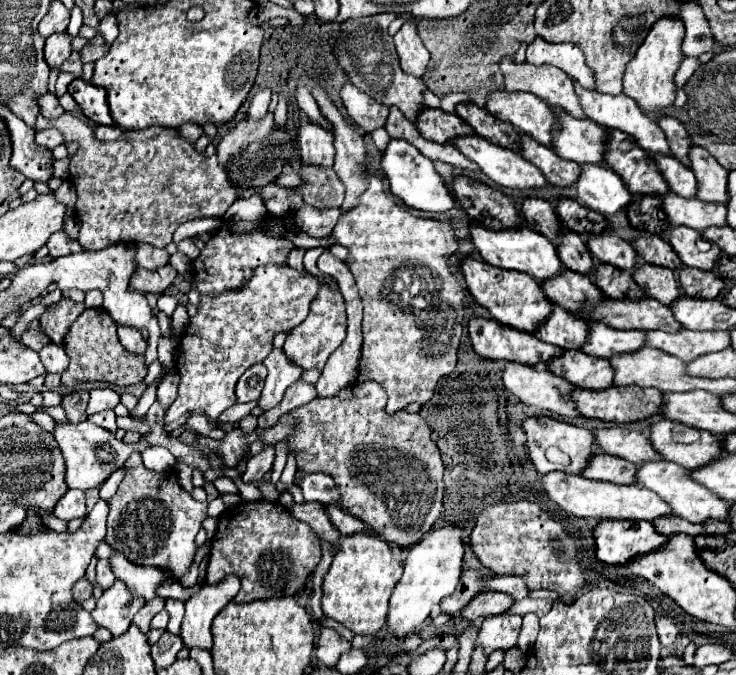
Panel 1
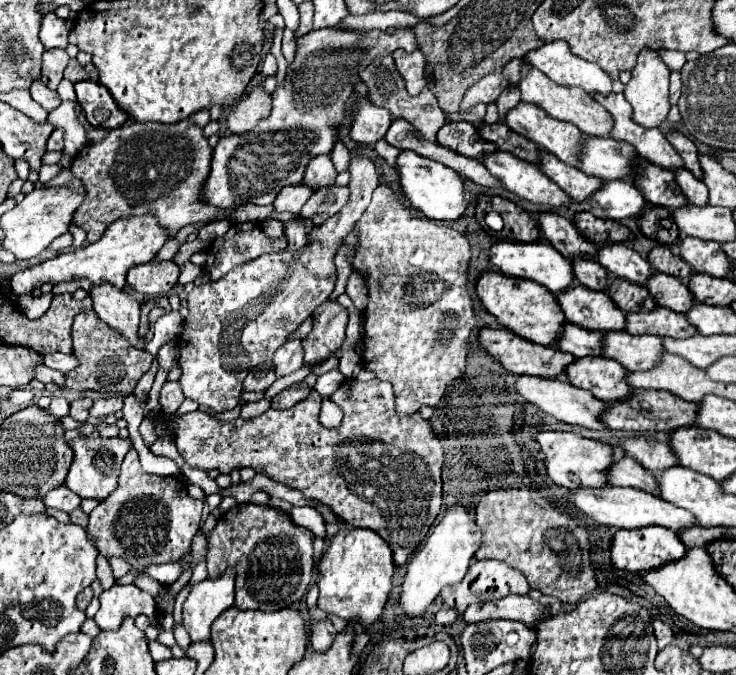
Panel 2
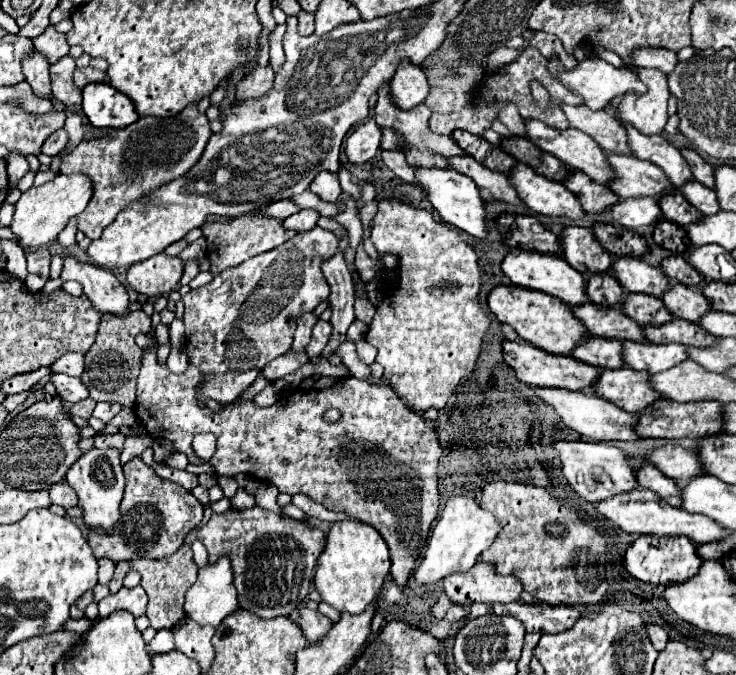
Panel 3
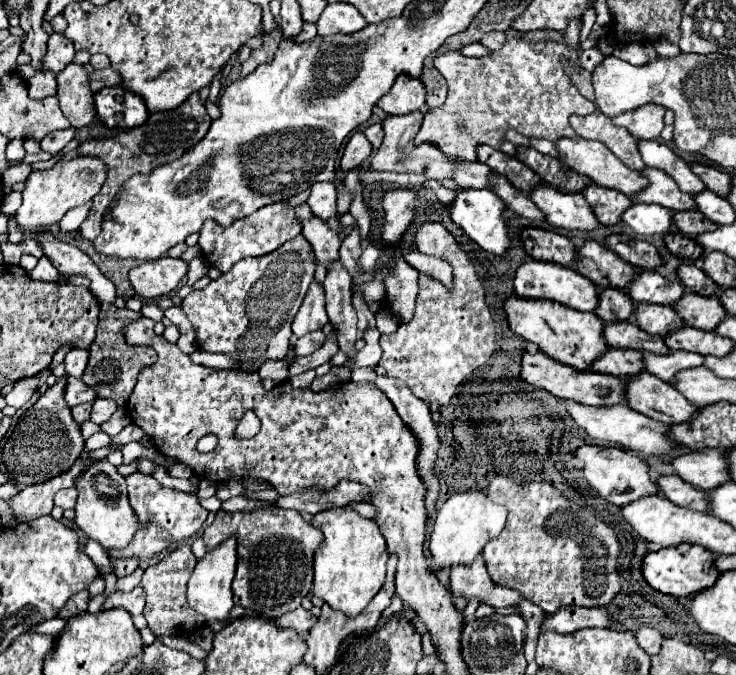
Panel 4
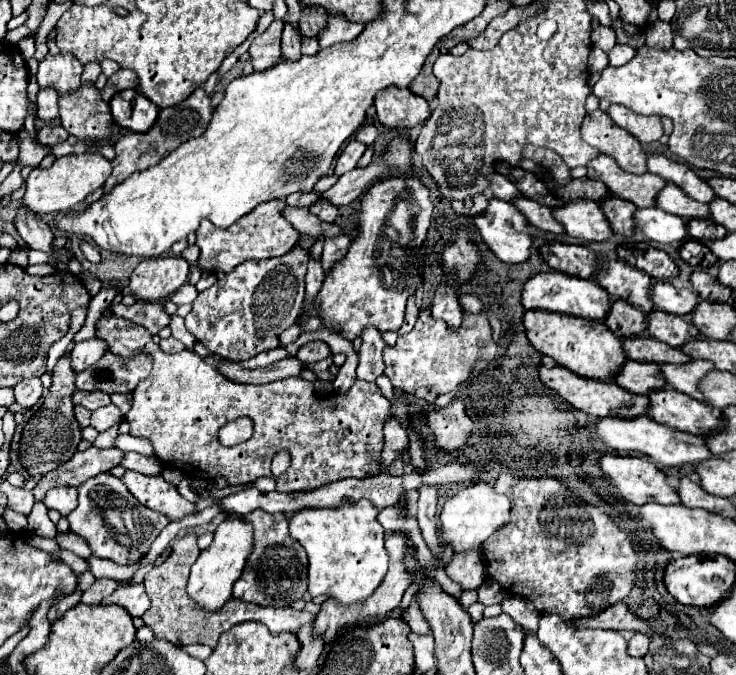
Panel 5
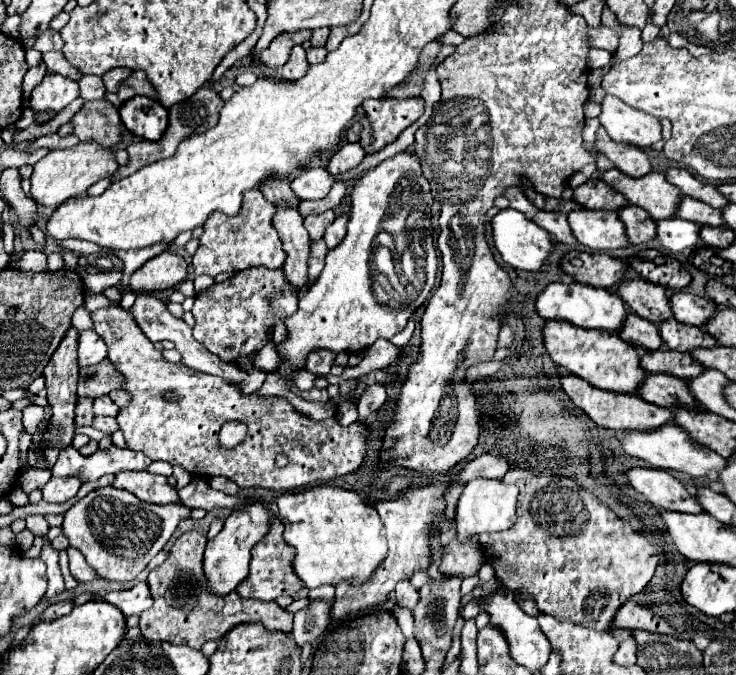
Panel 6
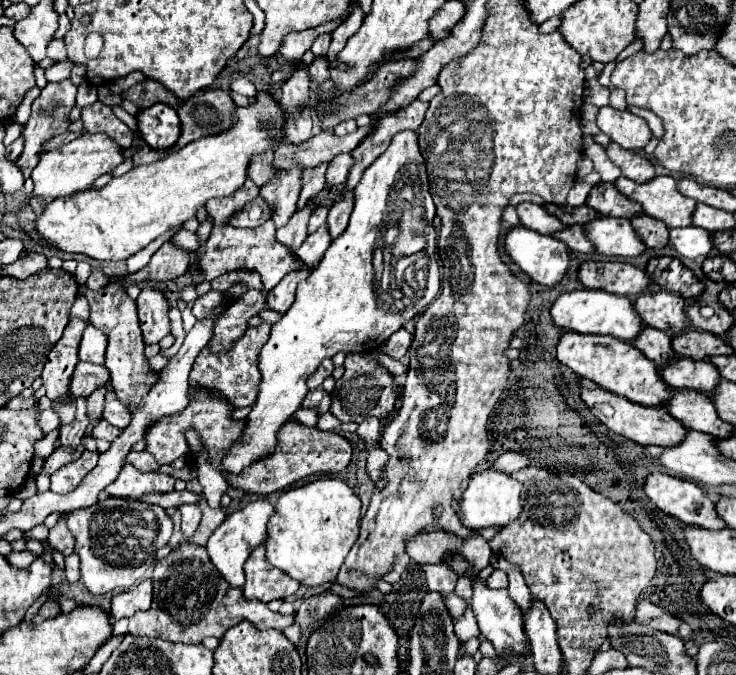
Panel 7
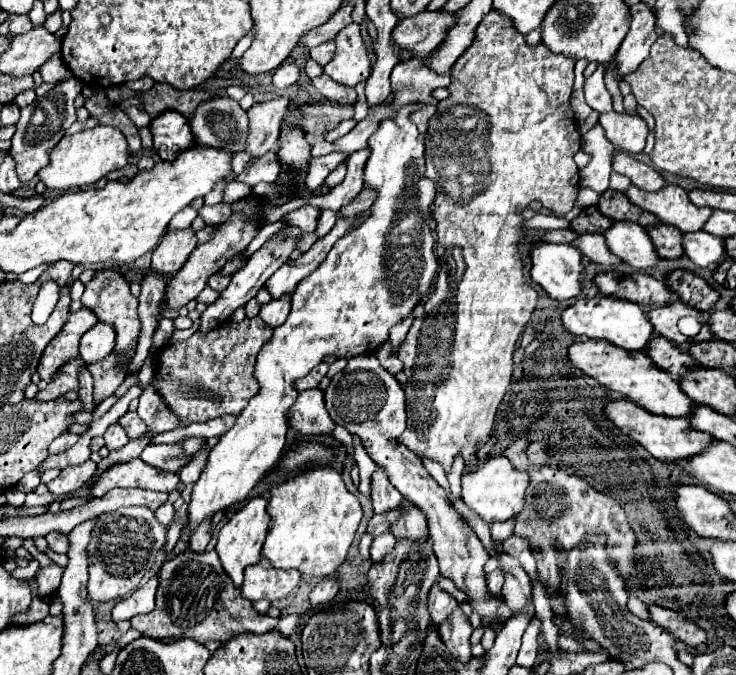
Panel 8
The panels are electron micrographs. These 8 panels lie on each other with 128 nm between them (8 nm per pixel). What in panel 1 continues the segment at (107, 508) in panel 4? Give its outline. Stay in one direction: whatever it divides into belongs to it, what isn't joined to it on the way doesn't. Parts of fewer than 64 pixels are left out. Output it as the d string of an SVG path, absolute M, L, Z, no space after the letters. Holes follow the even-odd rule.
M54 422L54 430L52 430L54 440L58 442L58 448L62 450L64 462L66 462L66 484L70 488L78 488L78 490L88 490L94 488L98 484L102 484L116 468L120 468L124 464L124 460L130 456L130 452L143 452L150 445L145 440L140 440L136 444L122 444L112 432L108 432L102 426L96 426L92 422L80 422L80 424L72 424L72 422ZM176 464L174 468L176 468L176 472L178 472L178 482L180 482L180 486L182 486L186 492L192 492L192 490L196 488L192 483L193 468L190 468L188 464Z

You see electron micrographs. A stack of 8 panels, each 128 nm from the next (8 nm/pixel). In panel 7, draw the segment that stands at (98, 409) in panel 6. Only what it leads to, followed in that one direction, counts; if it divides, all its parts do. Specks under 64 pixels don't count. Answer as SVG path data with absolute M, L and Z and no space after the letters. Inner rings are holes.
M118 400L104 404L102 418L104 418L106 422L110 422L112 426L118 426L118 428L126 428L126 426L130 424L130 420L132 420L130 414L128 414L128 410L126 410Z

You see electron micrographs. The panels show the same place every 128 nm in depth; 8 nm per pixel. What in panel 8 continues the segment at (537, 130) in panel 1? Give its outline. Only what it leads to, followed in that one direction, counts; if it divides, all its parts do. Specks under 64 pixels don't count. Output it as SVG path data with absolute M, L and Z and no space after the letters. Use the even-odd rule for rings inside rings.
M668 184L660 192L644 192L636 186L626 190L626 196L640 208L652 212L664 224L676 226L680 232L702 230L704 222L712 214L710 208L698 208L688 200L684 188Z

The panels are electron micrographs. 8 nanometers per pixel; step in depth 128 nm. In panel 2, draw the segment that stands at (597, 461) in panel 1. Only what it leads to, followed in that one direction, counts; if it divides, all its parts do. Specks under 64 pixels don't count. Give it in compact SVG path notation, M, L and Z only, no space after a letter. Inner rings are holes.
M624 456L622 460L614 462L612 468L608 468L608 484L612 486L632 486L640 488L644 492L656 494L658 484L650 472L646 472L636 460Z

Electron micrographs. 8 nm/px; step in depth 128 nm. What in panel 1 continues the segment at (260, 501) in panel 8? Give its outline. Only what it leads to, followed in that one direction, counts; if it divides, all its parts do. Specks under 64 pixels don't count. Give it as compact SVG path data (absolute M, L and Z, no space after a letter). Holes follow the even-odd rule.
M226 576L220 584L208 586L202 584L200 592L188 598L186 604L186 614L182 620L180 636L186 648L212 648L212 634L210 626L214 616L234 600L234 596L240 590L240 580L236 576Z

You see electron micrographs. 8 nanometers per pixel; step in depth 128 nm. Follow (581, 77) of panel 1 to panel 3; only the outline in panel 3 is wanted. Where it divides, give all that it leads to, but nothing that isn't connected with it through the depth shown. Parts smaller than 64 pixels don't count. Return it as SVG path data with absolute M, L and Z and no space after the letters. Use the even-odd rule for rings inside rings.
M552 56L552 58L548 60L548 72L550 72L554 78L558 78L562 84L566 84L572 92L580 94L582 100L584 100L584 104L586 104L588 108L592 108L592 110L604 110L614 96L626 94L628 90L638 92L638 94L646 90L646 86L638 80L638 76L636 76L634 70L630 70L630 68L618 70L618 68L614 68L612 64L604 62L602 58L586 58L586 60L578 62L576 68L566 70L566 68L560 64L560 58L558 58L558 56Z

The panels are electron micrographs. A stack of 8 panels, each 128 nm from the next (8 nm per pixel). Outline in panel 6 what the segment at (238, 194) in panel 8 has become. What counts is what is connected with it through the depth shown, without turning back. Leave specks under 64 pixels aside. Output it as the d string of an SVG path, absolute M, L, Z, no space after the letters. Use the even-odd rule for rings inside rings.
M260 190L246 192L242 210L234 218L214 212L204 224L200 246L192 256L194 274L216 276L220 272L238 272L248 266L280 268L284 264L284 248L280 244L280 236L276 236L276 230L272 228L274 214L276 214L276 208L262 196Z

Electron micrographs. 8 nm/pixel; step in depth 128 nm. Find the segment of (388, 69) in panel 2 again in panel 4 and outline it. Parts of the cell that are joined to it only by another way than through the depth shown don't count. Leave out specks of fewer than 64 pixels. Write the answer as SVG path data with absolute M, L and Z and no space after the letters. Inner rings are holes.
M410 112L404 116L386 116L382 120L382 128L386 132L382 146L376 150L376 154L370 158L372 170L390 170L390 172L412 172L412 174L424 174L428 178L434 178L438 182L442 180L454 180L462 188L490 188L488 186L488 174L490 168L482 162L462 162L454 156L444 156L436 144L414 144L416 132L420 132L420 122L424 118L424 112Z

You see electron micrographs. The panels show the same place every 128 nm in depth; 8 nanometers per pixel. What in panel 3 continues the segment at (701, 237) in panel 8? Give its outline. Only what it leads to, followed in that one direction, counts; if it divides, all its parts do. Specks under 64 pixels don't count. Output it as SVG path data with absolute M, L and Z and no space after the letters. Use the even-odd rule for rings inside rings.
M640 196L636 200L618 200L610 208L610 214L612 214L614 222L622 224L628 230L636 230L646 224L652 226L662 218L656 198L650 198L650 196L648 198Z

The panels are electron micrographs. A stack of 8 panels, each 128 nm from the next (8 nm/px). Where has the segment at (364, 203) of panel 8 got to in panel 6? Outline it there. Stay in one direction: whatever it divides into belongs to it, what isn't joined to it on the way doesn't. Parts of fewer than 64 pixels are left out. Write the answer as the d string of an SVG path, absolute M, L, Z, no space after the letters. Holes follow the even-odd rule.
M342 214L342 216L338 216L338 218L328 226L328 230L326 230L326 234L324 234L324 242L326 242L326 246L328 246L330 250L336 248L336 246L344 240L344 236L346 236L346 222L348 222L348 216Z

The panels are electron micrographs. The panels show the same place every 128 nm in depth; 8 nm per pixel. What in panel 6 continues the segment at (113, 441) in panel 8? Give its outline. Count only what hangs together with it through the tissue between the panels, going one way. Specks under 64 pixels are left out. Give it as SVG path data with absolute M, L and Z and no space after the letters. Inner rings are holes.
M96 416L94 422L92 422L92 426L94 426L96 430L102 430L104 434L112 434L114 430L118 430L116 418L112 418L112 416Z

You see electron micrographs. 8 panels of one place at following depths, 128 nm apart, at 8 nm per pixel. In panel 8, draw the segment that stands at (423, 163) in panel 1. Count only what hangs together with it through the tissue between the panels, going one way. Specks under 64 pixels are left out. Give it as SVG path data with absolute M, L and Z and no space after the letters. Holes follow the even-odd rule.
M536 242L530 244L532 280L540 284L550 298L568 300L580 294L580 272L584 256L570 244Z

